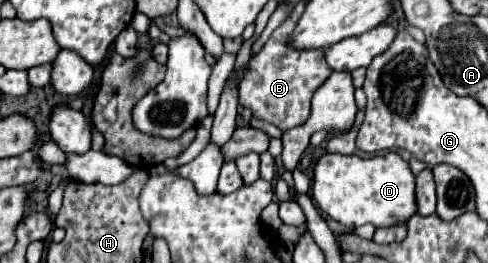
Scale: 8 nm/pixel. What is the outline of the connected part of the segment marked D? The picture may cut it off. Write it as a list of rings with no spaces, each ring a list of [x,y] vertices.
[[[396,152],[386,156],[360,158],[344,154],[322,154],[314,164],[312,196],[322,212],[332,220],[354,230],[362,224],[390,226],[394,222],[404,222],[416,212],[414,198],[414,174]]]

